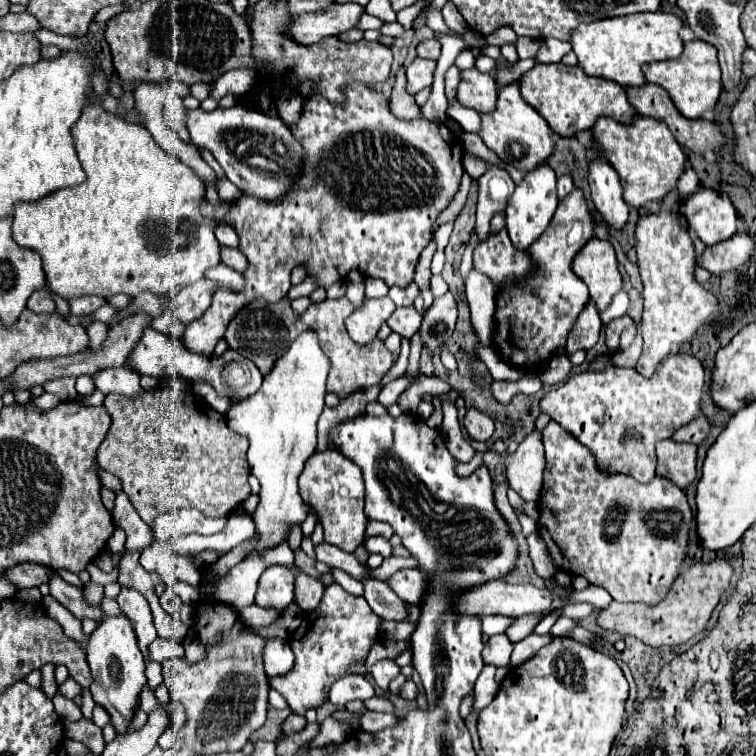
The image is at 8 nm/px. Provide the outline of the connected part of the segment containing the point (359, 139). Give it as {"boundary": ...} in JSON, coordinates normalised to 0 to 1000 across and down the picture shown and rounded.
{"boundary":[[[463,111],[463,116],[458,116],[458,138],[437,138],[429,127],[410,127],[410,132],[399,138],[397,159],[381,169],[399,196],[405,196],[405,217],[399,220],[399,233],[394,233],[389,254],[381,254],[381,259],[373,259],[373,265],[362,270],[317,257],[307,270],[291,267],[288,275],[278,270],[267,272],[272,288],[288,296],[304,296],[312,304],[317,315],[315,331],[325,339],[328,354],[320,362],[325,370],[323,384],[312,386],[288,376],[272,418],[246,434],[241,452],[257,468],[278,471],[288,450],[294,450],[299,429],[323,402],[339,394],[354,399],[373,397],[384,384],[384,360],[392,352],[405,352],[405,362],[413,365],[423,381],[452,373],[466,357],[474,357],[479,365],[503,368],[511,378],[537,381],[548,370],[556,333],[569,320],[571,296],[598,267],[608,246],[614,228],[608,183],[582,161],[524,156],[513,143],[513,132],[495,116],[484,116],[484,111]]]}

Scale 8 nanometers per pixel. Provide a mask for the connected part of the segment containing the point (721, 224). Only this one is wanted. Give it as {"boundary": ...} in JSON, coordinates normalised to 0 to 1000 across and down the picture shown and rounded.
{"boundary":[[[942,249],[923,251],[905,267],[907,294],[923,310],[923,315],[942,325],[963,317],[976,307],[976,283],[960,257]]]}

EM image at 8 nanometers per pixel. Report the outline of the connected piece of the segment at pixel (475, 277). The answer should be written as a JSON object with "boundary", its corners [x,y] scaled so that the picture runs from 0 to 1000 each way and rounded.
{"boundary":[[[624,357],[614,370],[614,381],[622,402],[624,426],[635,442],[635,450],[640,450],[640,455],[648,458],[656,410],[656,378],[646,365],[632,362],[632,357]]]}

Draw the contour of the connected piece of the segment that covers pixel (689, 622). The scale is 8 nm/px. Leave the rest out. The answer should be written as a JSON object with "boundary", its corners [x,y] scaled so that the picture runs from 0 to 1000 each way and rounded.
{"boundary":[[[942,741],[937,746],[915,746],[905,759],[899,759],[892,767],[892,772],[886,775],[886,783],[865,804],[860,804],[854,799],[810,796],[807,802],[802,802],[799,807],[791,810],[788,825],[802,833],[820,836],[825,841],[831,841],[831,839],[841,841],[844,847],[849,847],[857,854],[905,852],[918,839],[931,833],[955,783],[966,772],[966,762],[968,762],[968,751],[960,741]]]}

